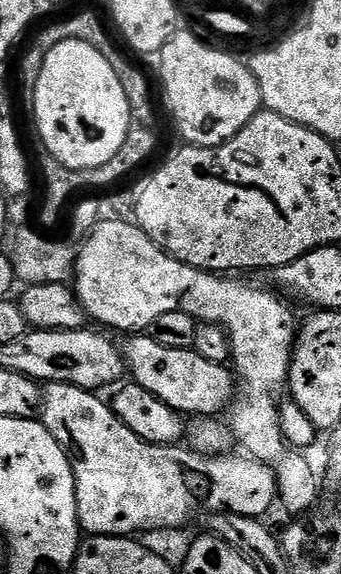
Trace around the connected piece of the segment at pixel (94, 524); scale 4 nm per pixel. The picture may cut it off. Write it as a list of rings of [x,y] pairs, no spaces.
[[[50,382],[44,387],[41,405],[39,407],[40,421],[45,423],[46,428],[55,436],[55,440],[63,448],[63,452],[69,457],[69,463],[73,469],[73,479],[77,485],[77,521],[80,522],[82,531],[88,532],[93,536],[133,536],[136,530],[146,532],[158,528],[185,528],[196,514],[204,515],[208,512],[212,514],[238,514],[241,517],[264,519],[264,514],[272,508],[273,502],[278,501],[277,493],[277,475],[268,466],[261,462],[256,462],[254,458],[240,456],[236,458],[233,452],[222,455],[198,454],[196,451],[188,448],[182,448],[180,445],[156,446],[153,443],[145,443],[139,436],[130,430],[127,425],[117,418],[108,401],[97,398],[94,391],[84,390],[71,384],[62,382]]]

